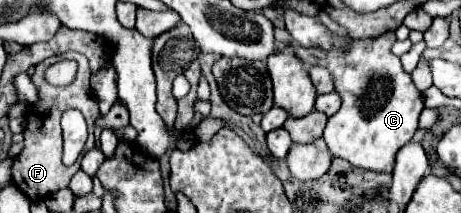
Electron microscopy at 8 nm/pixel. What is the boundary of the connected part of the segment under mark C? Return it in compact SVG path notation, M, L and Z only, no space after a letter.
M275 30L275 42L293 46L295 56L309 66L327 68L335 82L335 92L341 96L341 108L325 126L323 138L333 156L339 156L363 170L393 172L395 150L407 144L417 126L423 110L421 92L411 82L411 76L401 68L399 58L391 52L395 44L395 30L385 30L381 38L349 38L333 34L333 50L317 50L297 46L287 30Z

